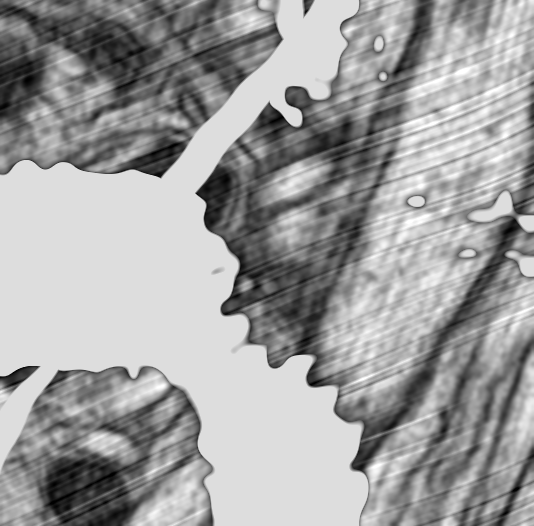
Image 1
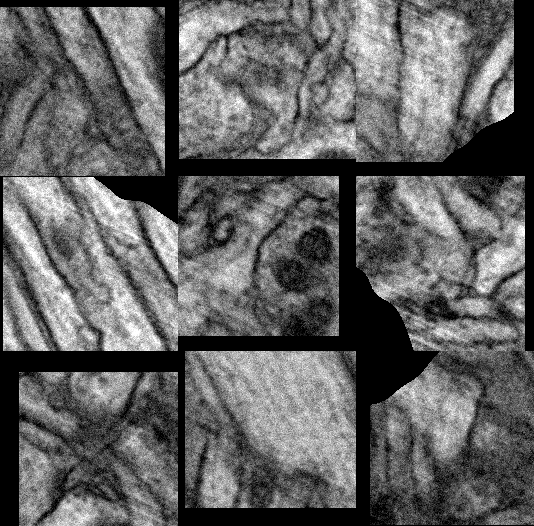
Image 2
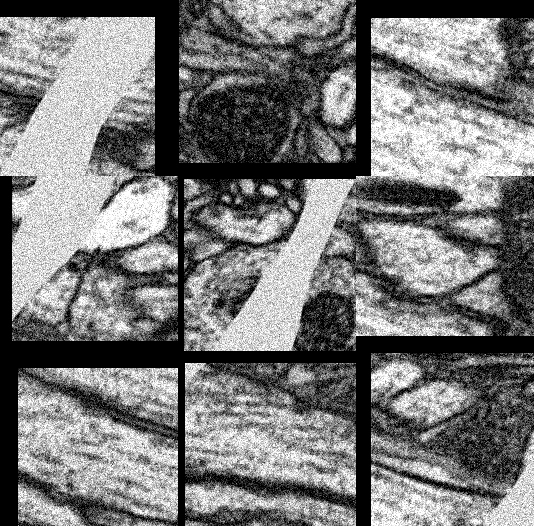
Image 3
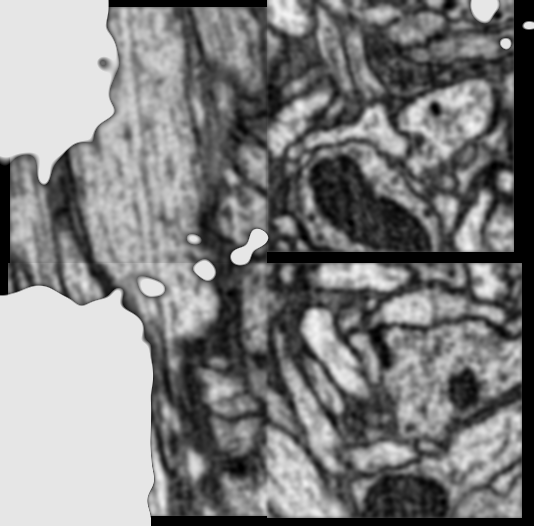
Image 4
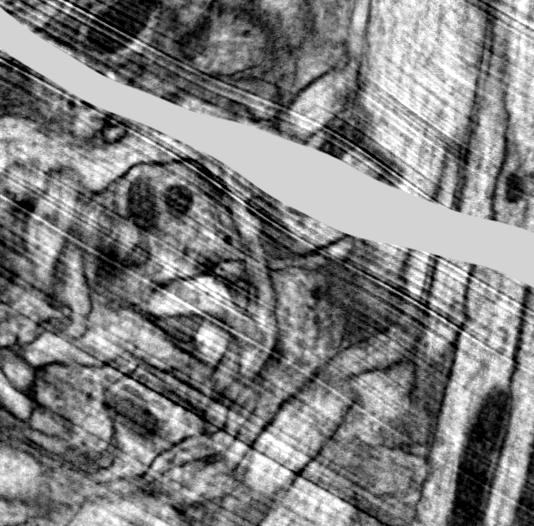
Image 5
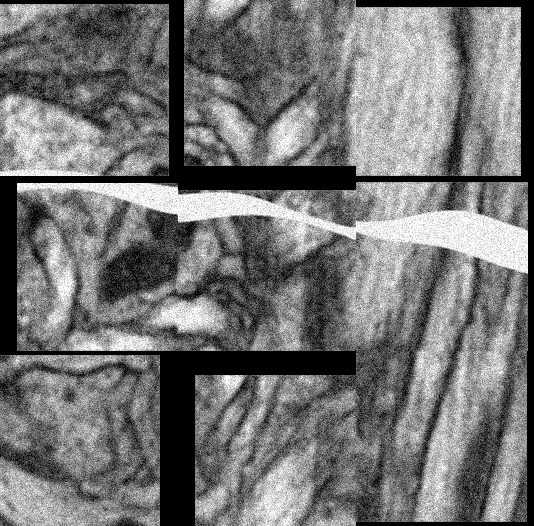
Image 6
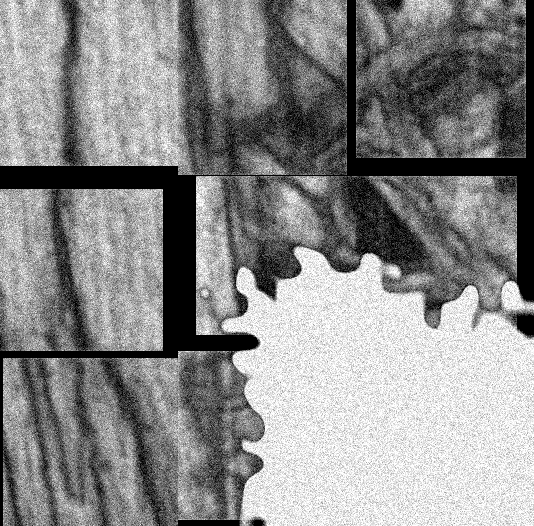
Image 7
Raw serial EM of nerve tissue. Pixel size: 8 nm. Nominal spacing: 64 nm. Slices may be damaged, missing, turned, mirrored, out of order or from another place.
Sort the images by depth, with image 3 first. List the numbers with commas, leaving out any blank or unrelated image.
3, 7, 1, 4, 6, 2, 5

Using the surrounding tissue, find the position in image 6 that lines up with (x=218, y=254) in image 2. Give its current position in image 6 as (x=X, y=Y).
(x=91, y=131)

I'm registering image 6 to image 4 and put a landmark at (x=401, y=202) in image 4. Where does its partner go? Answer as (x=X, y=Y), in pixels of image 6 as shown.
(x=125, y=242)

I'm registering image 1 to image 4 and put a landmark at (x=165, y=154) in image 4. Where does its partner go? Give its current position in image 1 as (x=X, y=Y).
(x=420, y=185)

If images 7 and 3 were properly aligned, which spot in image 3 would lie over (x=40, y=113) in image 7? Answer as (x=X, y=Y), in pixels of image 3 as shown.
(x=40, y=417)

